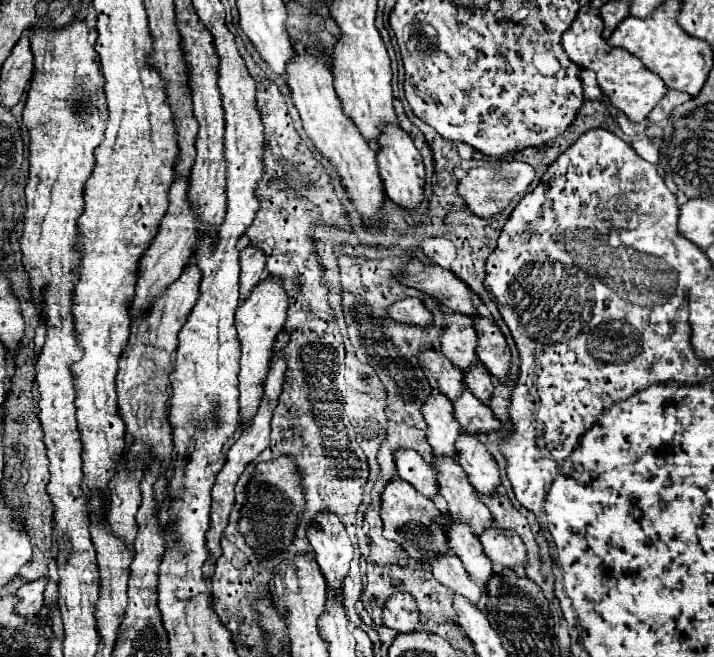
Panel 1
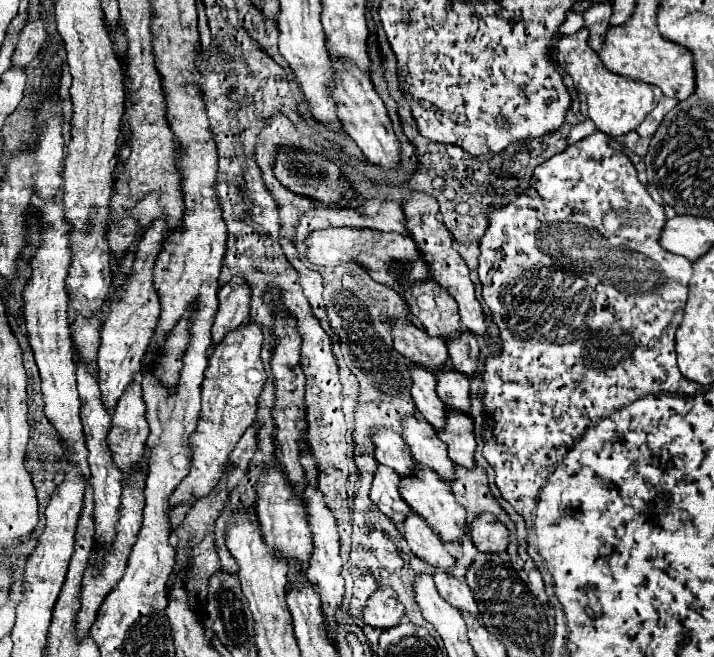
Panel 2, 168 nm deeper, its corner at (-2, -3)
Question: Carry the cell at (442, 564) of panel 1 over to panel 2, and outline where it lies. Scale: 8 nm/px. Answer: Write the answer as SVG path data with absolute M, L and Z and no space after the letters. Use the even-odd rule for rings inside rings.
M412 511L404 519L400 529L402 529L402 535L406 535L404 539L408 541L412 553L416 553L422 561L426 561L426 563L430 563L434 567L452 569L454 577L464 577L466 567L456 565L456 559L442 545L440 537L428 527L428 523L416 511Z

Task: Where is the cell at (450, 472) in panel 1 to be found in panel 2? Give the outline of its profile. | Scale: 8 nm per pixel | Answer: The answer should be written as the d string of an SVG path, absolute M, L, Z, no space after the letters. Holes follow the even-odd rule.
M420 415L406 417L402 421L402 427L404 427L402 437L408 443L412 457L418 463L428 465L430 469L436 469L436 473L440 473L446 481L452 481L454 461L448 459L446 445L438 439L434 427Z

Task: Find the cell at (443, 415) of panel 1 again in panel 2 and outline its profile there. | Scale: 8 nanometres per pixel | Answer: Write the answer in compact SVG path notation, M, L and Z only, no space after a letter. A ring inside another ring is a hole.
M408 361L408 371L410 371L410 379L412 379L412 387L410 387L410 395L416 401L418 411L424 415L424 419L438 431L444 429L444 421L446 421L446 407L440 401L440 397L436 395L436 379L432 377L430 371L426 371L424 365L418 363L410 363Z

